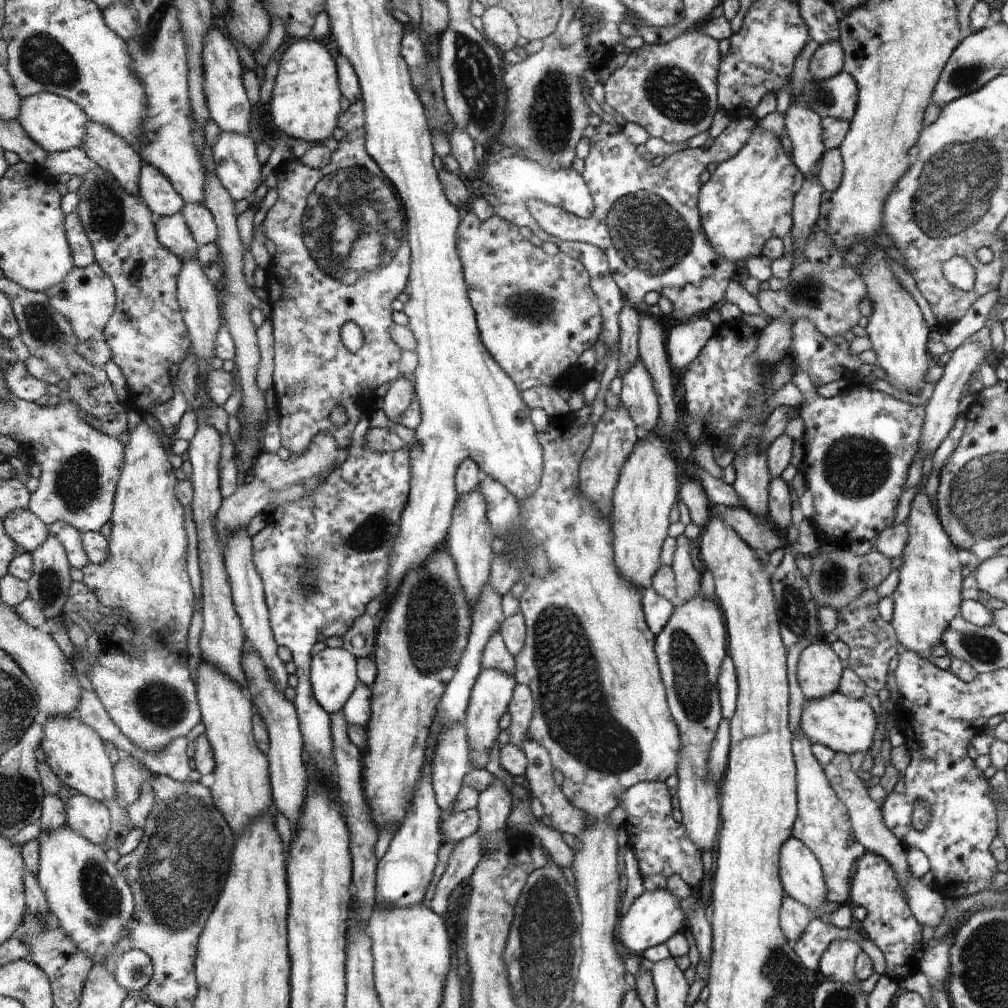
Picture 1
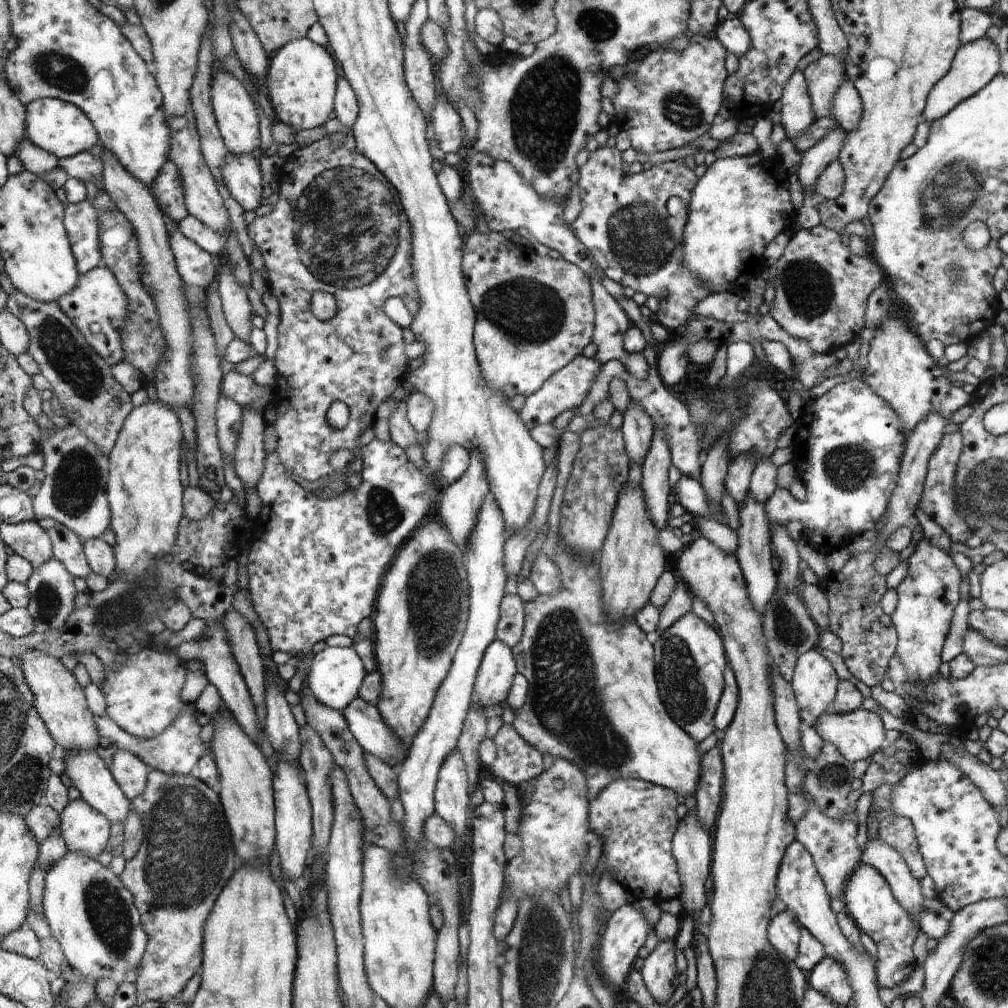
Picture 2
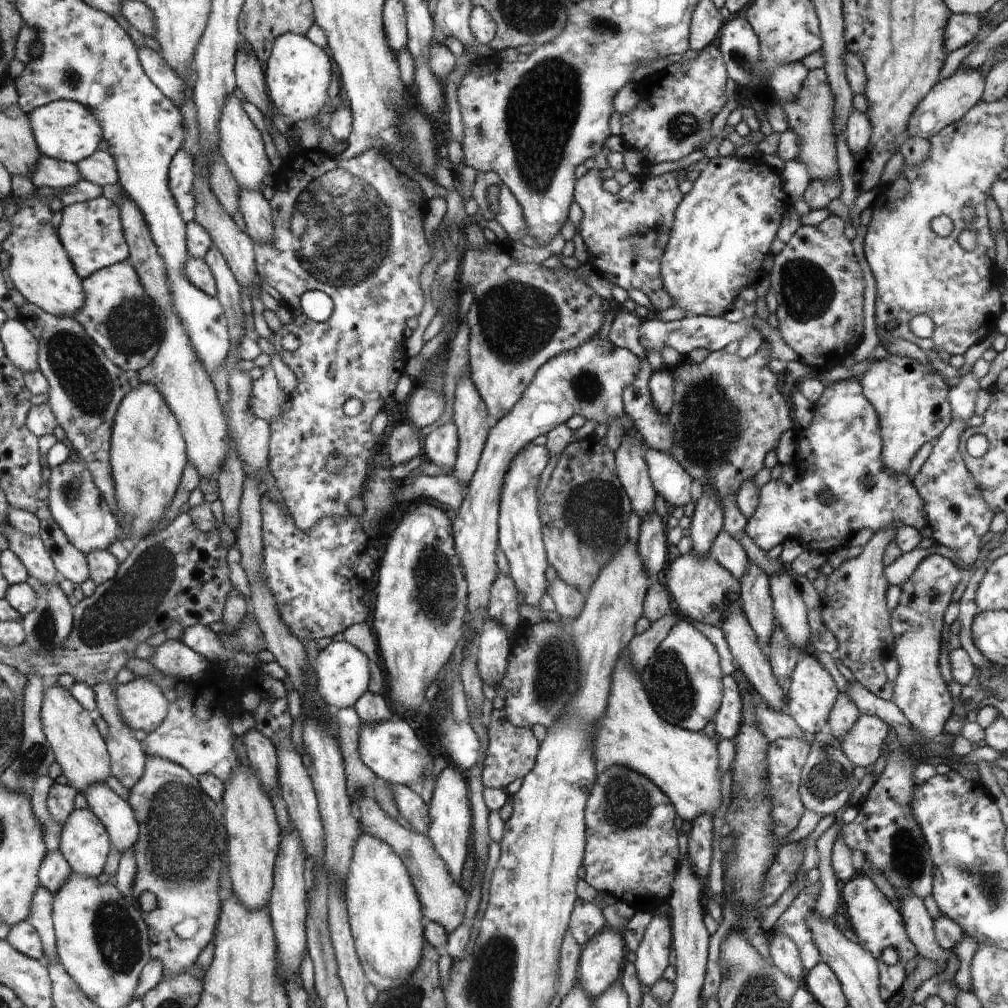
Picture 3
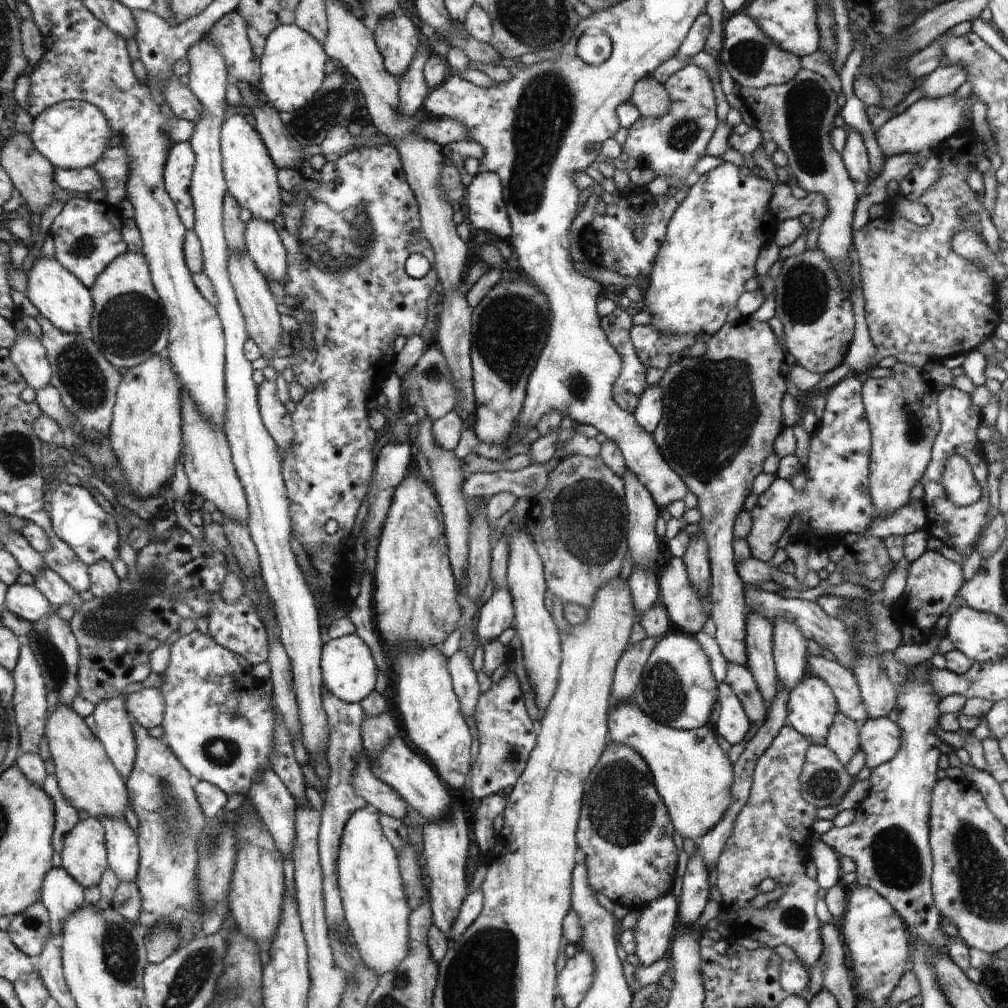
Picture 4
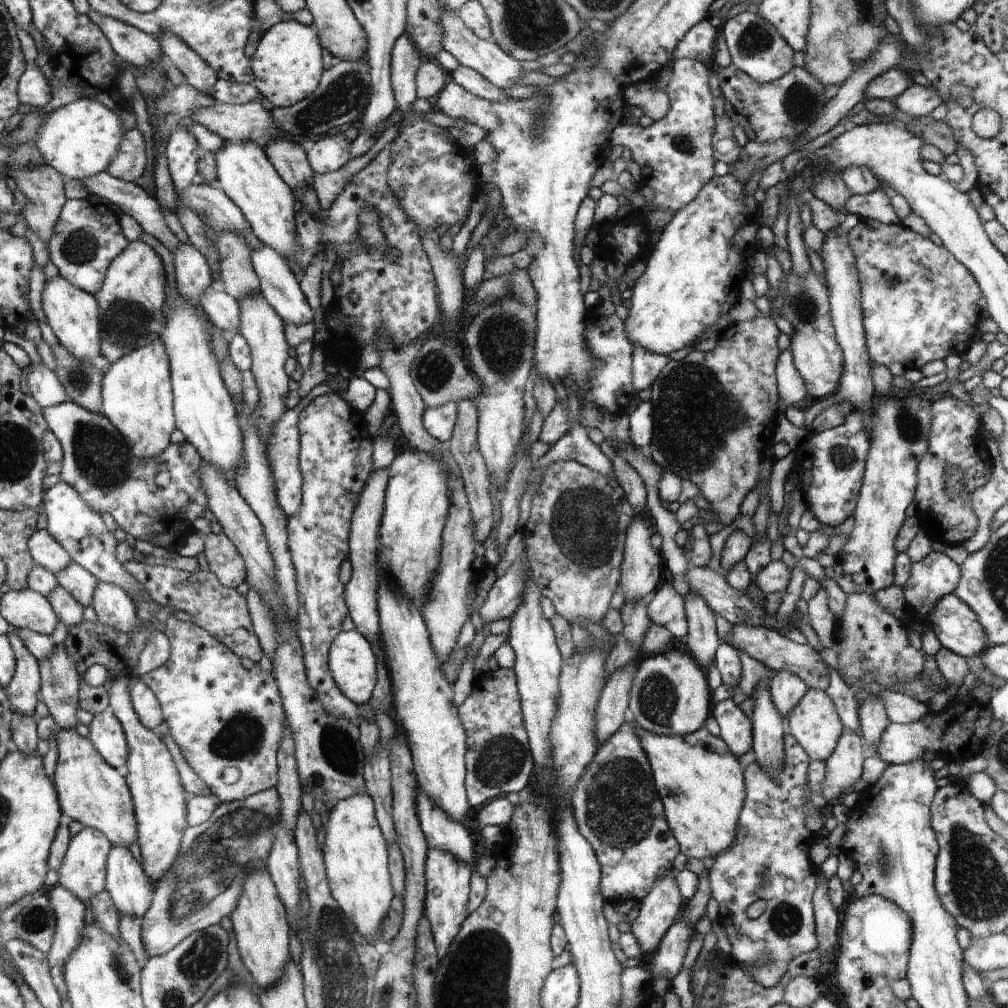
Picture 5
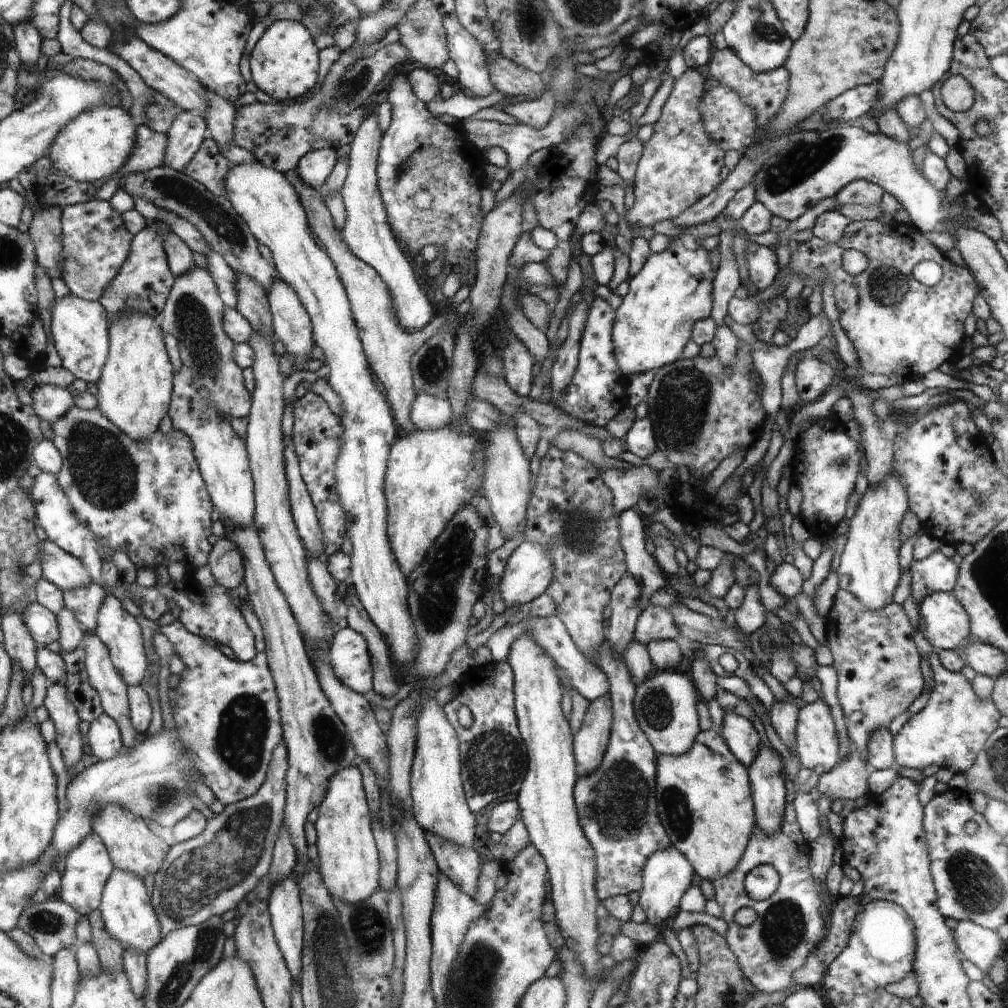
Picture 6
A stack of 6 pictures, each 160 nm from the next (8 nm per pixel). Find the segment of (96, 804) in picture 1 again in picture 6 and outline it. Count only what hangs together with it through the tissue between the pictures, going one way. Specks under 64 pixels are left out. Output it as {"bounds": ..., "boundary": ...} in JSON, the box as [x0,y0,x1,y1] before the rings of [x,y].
{"bounds":[57,831,116,915],"boundary":[[[92,831],[66,855],[64,874],[61,875],[61,887],[57,897],[71,905],[81,915],[89,915],[92,911],[98,911],[102,906],[103,888],[115,869],[116,866],[102,838]]]}

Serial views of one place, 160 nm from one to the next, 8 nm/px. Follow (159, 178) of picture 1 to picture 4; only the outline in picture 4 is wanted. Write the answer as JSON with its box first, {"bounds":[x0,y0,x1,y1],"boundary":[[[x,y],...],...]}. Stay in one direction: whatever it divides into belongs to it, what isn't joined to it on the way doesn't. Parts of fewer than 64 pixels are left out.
{"bounds":[164,141,195,230],"boundary":[[[189,141],[177,143],[170,151],[164,172],[165,188],[175,202],[187,230],[195,223],[195,210],[191,197],[191,176],[195,167],[195,154]]]}

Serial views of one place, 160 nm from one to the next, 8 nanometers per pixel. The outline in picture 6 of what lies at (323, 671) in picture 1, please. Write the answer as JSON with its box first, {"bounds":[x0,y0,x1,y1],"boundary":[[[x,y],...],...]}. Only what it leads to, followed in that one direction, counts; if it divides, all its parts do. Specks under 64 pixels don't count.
{"bounds":[328,627,374,695],"boundary":[[[350,627],[334,632],[328,656],[335,675],[349,689],[361,695],[374,689],[374,666],[365,636]]]}

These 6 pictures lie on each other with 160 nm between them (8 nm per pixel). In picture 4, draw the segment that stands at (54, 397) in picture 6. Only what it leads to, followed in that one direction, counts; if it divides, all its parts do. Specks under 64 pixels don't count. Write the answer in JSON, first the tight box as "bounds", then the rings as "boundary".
{"bounds":[9,331,51,391],"boundary":[[[30,331],[18,333],[9,352],[30,388],[37,391],[50,385],[51,366],[39,337]]]}

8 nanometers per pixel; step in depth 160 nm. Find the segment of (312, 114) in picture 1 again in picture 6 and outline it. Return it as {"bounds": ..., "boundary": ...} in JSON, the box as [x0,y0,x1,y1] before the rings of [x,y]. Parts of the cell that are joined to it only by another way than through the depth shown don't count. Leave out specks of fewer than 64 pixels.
{"bounds":[250,20,318,103],"boundary":[[[275,20],[255,44],[250,58],[254,84],[278,103],[295,102],[318,84],[318,48],[300,21]]]}

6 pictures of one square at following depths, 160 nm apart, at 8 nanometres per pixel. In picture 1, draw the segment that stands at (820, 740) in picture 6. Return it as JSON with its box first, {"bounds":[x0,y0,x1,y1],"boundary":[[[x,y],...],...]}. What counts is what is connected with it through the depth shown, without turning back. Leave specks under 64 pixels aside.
{"bounds":[797,638,844,702],"boundary":[[[822,638],[802,650],[797,680],[806,702],[838,691],[844,670],[840,661],[831,645]]]}

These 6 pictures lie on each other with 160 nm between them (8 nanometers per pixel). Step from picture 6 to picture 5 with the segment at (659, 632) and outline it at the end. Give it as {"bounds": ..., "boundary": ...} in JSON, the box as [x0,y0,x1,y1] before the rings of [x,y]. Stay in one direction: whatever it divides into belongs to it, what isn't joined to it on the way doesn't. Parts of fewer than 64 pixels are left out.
{"bounds":[647,579,690,640],"boundary":[[[669,579],[652,595],[653,599],[647,606],[651,624],[664,625],[674,636],[674,640],[688,635],[690,625],[687,621],[686,600]]]}

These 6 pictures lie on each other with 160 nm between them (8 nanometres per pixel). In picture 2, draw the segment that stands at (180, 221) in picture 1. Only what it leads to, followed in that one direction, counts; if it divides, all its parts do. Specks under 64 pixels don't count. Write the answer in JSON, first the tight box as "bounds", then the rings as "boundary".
{"bounds":[170,228,216,290],"boundary":[[[174,228],[170,233],[170,244],[175,256],[176,269],[179,270],[184,285],[208,290],[208,286],[216,283],[216,258],[202,250],[198,244],[194,244],[190,238],[186,238],[180,232],[180,228]]]}

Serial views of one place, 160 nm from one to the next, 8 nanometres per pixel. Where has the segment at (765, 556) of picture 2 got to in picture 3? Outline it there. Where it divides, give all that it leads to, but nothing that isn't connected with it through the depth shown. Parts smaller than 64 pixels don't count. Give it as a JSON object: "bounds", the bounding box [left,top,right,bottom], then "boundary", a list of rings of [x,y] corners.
{"bounds":[741,561,774,644],"boundary":[[[754,561],[749,562],[744,576],[741,576],[742,611],[756,632],[760,644],[768,644],[774,636],[774,616],[772,616],[771,588],[768,588],[768,576]]]}

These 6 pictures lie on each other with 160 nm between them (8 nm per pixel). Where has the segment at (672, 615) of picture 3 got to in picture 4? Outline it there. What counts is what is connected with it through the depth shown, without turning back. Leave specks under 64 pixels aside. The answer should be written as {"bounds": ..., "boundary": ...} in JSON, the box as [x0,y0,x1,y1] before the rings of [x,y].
{"bounds":[610,636,657,706],"boundary":[[[647,636],[639,643],[628,646],[622,653],[613,676],[610,706],[632,700],[636,685],[640,682],[642,670],[657,642],[657,638]]]}

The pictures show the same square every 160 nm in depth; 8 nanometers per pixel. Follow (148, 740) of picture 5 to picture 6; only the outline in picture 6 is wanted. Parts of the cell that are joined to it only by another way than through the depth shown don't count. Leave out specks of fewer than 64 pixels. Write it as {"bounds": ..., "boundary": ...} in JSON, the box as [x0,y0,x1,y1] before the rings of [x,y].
{"bounds":[82,634,143,749],"boundary":[[[85,634],[82,646],[86,651],[84,664],[85,669],[87,670],[87,677],[90,686],[98,692],[103,712],[110,716],[112,720],[116,721],[116,724],[121,732],[123,746],[131,749],[135,745],[138,745],[143,737],[132,724],[129,712],[130,704],[127,696],[128,686],[120,672],[117,671],[117,668],[113,663],[112,656],[109,655],[108,649],[104,646],[104,644],[102,644],[102,641],[96,636],[96,634]]]}

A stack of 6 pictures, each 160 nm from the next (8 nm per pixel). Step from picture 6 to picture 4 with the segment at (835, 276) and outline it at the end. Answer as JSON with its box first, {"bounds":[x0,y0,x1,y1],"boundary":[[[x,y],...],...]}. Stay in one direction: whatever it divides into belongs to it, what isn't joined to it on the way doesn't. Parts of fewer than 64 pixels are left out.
{"bounds":[853,125,1001,362],"boundary":[[[973,125],[965,126],[942,142],[938,154],[941,166],[938,180],[916,200],[933,216],[928,226],[918,226],[907,221],[894,209],[887,208],[882,216],[870,219],[862,229],[853,231],[853,244],[861,264],[865,317],[872,342],[881,358],[895,356],[900,352],[918,352],[928,356],[932,362],[943,362],[950,356],[975,351],[984,339],[994,335],[994,330],[1001,323],[1001,310],[996,306],[998,290],[995,282],[980,263],[961,257],[951,245],[953,236],[960,231],[979,232],[978,216],[972,214],[969,220],[961,221],[958,209],[970,206],[972,200],[980,198],[972,192],[967,178],[972,171],[978,171],[976,163],[980,156],[985,155],[985,150],[984,139]]]}

